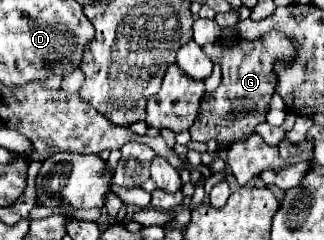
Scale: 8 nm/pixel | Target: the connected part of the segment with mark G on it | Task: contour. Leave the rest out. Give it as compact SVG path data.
M272 30L258 41L236 41L232 47L224 47L222 43L208 43L202 47L208 57L222 67L222 83L220 87L202 99L200 119L190 127L192 141L208 143L214 139L220 147L230 147L232 143L250 137L256 131L258 123L266 121L266 113L270 107L270 99L274 95L274 85L278 81L274 63L276 61L292 62L296 59L296 49L292 60L285 54L285 36L283 32Z

